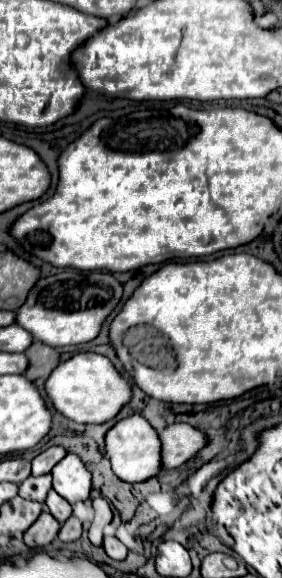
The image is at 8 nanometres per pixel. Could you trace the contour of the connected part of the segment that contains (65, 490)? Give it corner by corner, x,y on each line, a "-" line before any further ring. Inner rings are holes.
66,454
52,468
52,488
70,504
88,500
90,496
90,472
84,468
76,454

